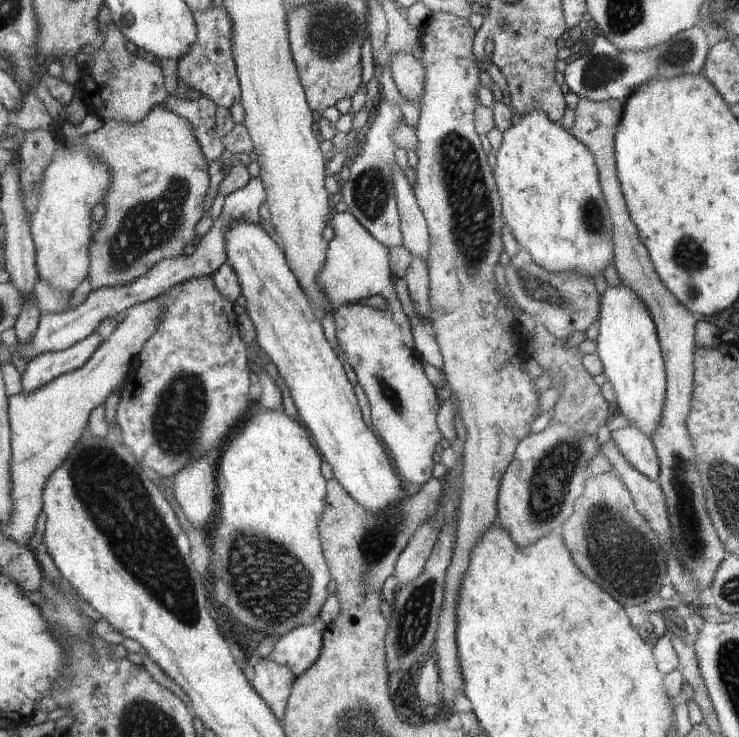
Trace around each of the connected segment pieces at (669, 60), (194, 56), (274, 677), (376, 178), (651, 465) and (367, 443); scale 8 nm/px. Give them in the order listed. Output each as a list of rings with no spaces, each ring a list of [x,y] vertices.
[[[692,27],[672,36],[668,42],[653,46],[644,52],[622,52],[602,35],[596,35],[594,45],[586,54],[570,62],[564,69],[564,80],[572,94],[592,102],[610,99],[624,102],[633,91],[652,78],[676,78],[682,74],[702,73],[709,48],[706,32],[700,27]]]
[[[212,4],[204,10],[194,10],[196,40],[188,54],[177,64],[178,79],[190,88],[198,90],[202,96],[208,96],[216,106],[230,108],[241,101],[241,90],[236,62],[232,54],[232,18],[223,4]]]
[[[270,657],[257,659],[250,684],[256,694],[266,702],[279,721],[284,720],[286,703],[290,698],[295,678],[288,666],[272,662]]]
[[[382,97],[375,106],[378,114],[372,122],[364,142],[359,146],[353,164],[349,167],[350,176],[348,176],[348,181],[343,182],[341,194],[350,214],[366,228],[366,232],[370,232],[372,238],[376,238],[386,250],[390,250],[390,248],[403,246],[401,222],[395,198],[394,182],[392,182],[394,168],[399,163],[394,156],[398,146],[392,136],[394,129],[400,124],[404,124],[405,120],[399,106],[392,104],[390,100]]]
[[[625,427],[611,432],[612,444],[620,450],[624,460],[632,464],[640,474],[652,482],[657,482],[660,463],[652,439],[636,428]]]
[[[234,220],[224,228],[224,254],[226,263],[238,276],[260,350],[268,354],[284,378],[300,414],[300,423],[314,437],[318,452],[330,464],[336,482],[356,504],[372,514],[396,508],[408,492],[402,488],[378,436],[364,423],[342,362],[324,336],[321,317],[294,276],[280,244],[270,238],[260,223]]]

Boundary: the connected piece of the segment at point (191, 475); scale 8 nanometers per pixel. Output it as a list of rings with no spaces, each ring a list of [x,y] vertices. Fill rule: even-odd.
[[[200,456],[180,470],[173,482],[173,495],[188,522],[196,531],[204,531],[209,521],[216,516],[213,458]]]

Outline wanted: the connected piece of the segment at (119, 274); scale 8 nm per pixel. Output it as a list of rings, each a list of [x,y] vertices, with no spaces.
[[[161,105],[152,108],[144,120],[136,124],[120,120],[105,122],[101,128],[84,136],[84,140],[88,144],[88,154],[104,162],[112,176],[108,190],[102,196],[105,218],[94,225],[93,238],[88,244],[90,268],[87,279],[92,290],[132,284],[134,280],[140,280],[140,276],[148,274],[157,262],[184,256],[184,249],[195,245],[200,237],[196,224],[204,216],[204,198],[210,187],[209,163],[200,150],[189,120]]]

